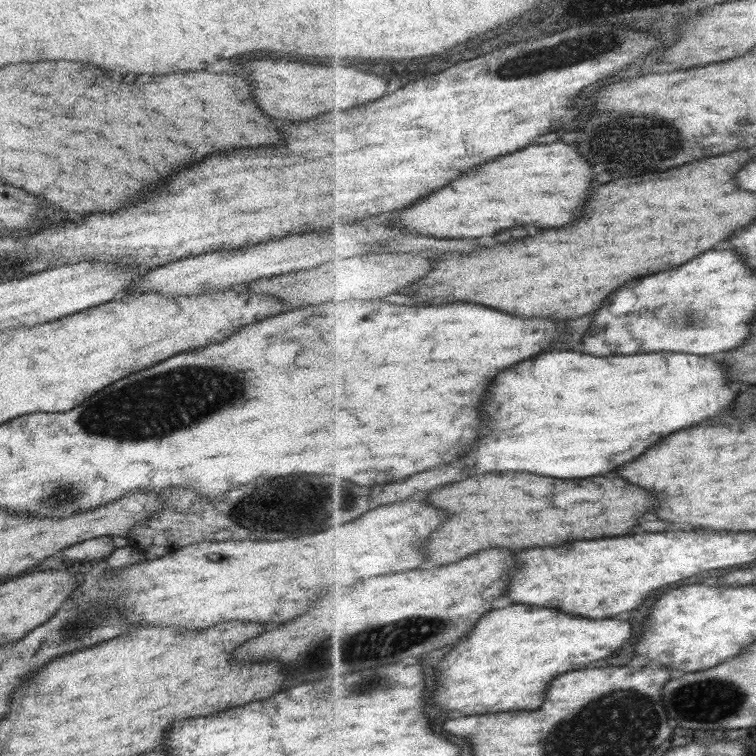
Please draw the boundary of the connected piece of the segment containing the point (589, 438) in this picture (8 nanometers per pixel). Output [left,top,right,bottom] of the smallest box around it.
[461,352,733,478]

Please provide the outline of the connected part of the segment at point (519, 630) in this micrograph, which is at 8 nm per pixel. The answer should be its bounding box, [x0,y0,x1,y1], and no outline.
[435,604,633,714]

